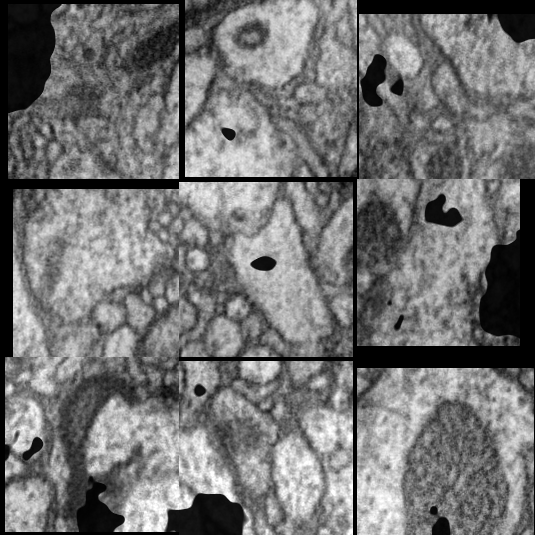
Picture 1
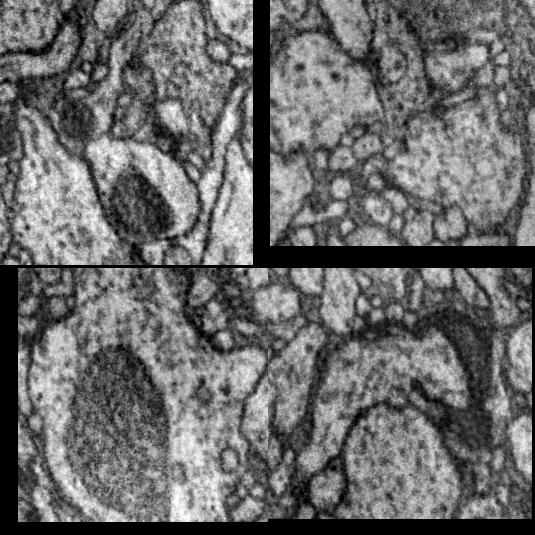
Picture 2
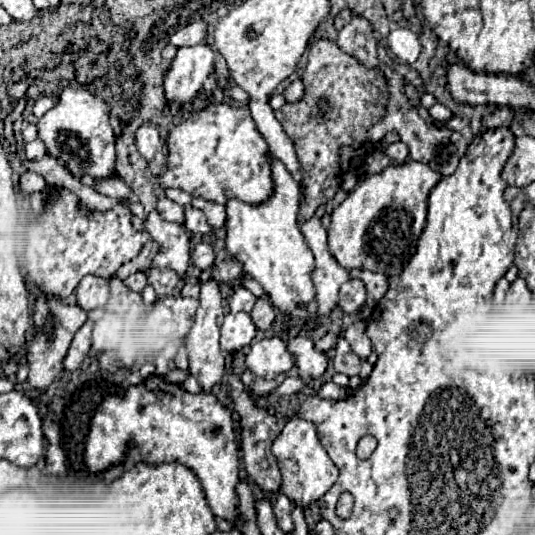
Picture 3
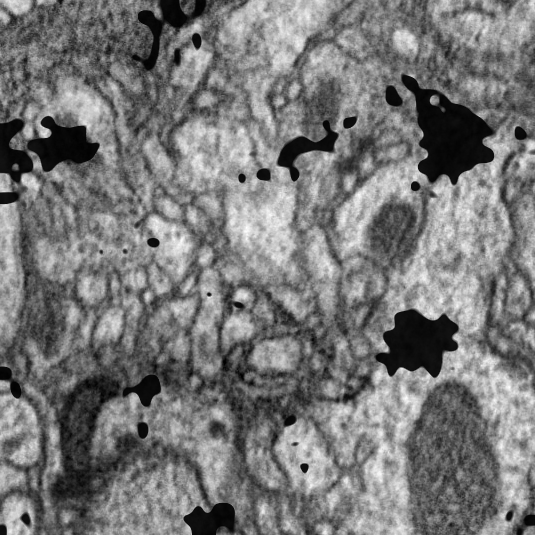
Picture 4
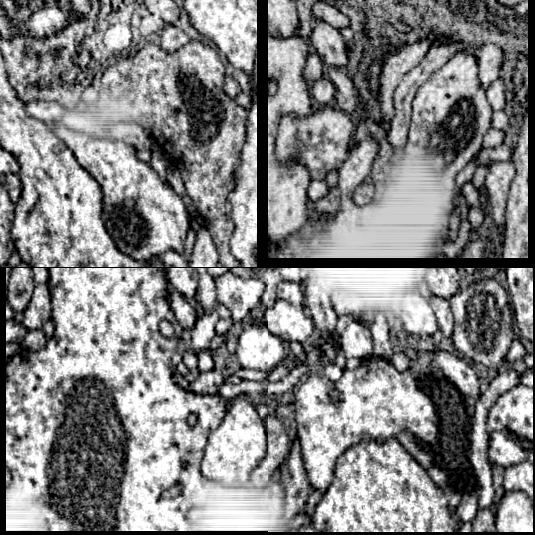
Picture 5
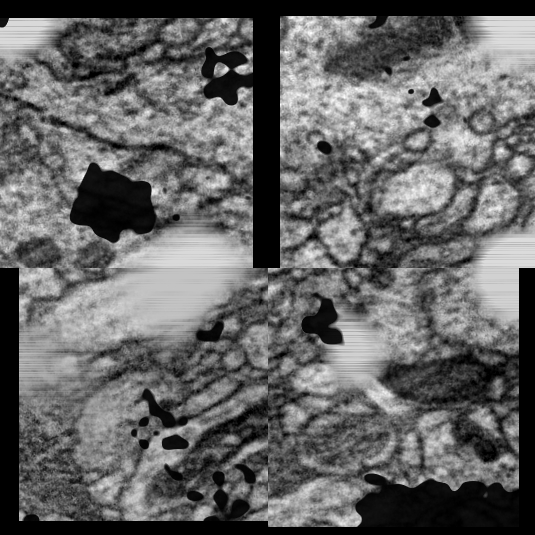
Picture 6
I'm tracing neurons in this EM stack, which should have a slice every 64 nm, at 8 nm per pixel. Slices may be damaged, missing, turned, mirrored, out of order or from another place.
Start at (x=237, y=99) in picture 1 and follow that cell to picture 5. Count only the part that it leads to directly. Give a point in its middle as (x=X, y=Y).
(x=323, y=141)

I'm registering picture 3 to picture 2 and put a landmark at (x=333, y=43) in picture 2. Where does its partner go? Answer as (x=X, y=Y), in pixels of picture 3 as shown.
(x=200, y=110)

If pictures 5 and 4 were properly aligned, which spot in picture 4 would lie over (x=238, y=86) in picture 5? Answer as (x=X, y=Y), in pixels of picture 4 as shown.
(x=285, y=87)

